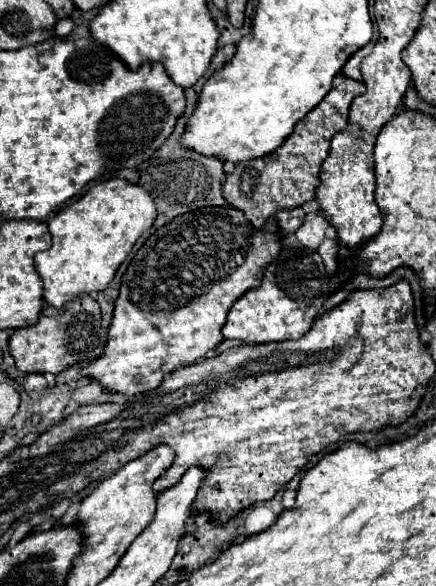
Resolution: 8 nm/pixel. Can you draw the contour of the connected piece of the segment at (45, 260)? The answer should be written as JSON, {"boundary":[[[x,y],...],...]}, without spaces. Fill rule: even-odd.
{"boundary":[[[124,179],[100,181],[84,197],[56,211],[48,219],[52,233],[52,247],[34,257],[36,271],[44,281],[44,301],[56,309],[64,303],[104,291],[112,281],[116,269],[132,251],[136,239],[152,227],[156,219],[156,205],[142,185]]]}

